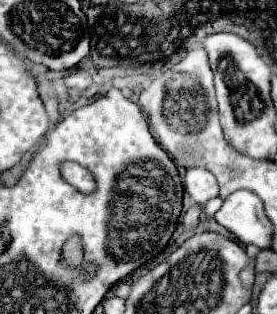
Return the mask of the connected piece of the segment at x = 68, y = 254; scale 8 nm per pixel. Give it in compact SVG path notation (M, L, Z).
M72 238L66 248L64 248L64 262L68 266L82 266L84 264L84 254L82 254L82 246L80 246L80 240Z

